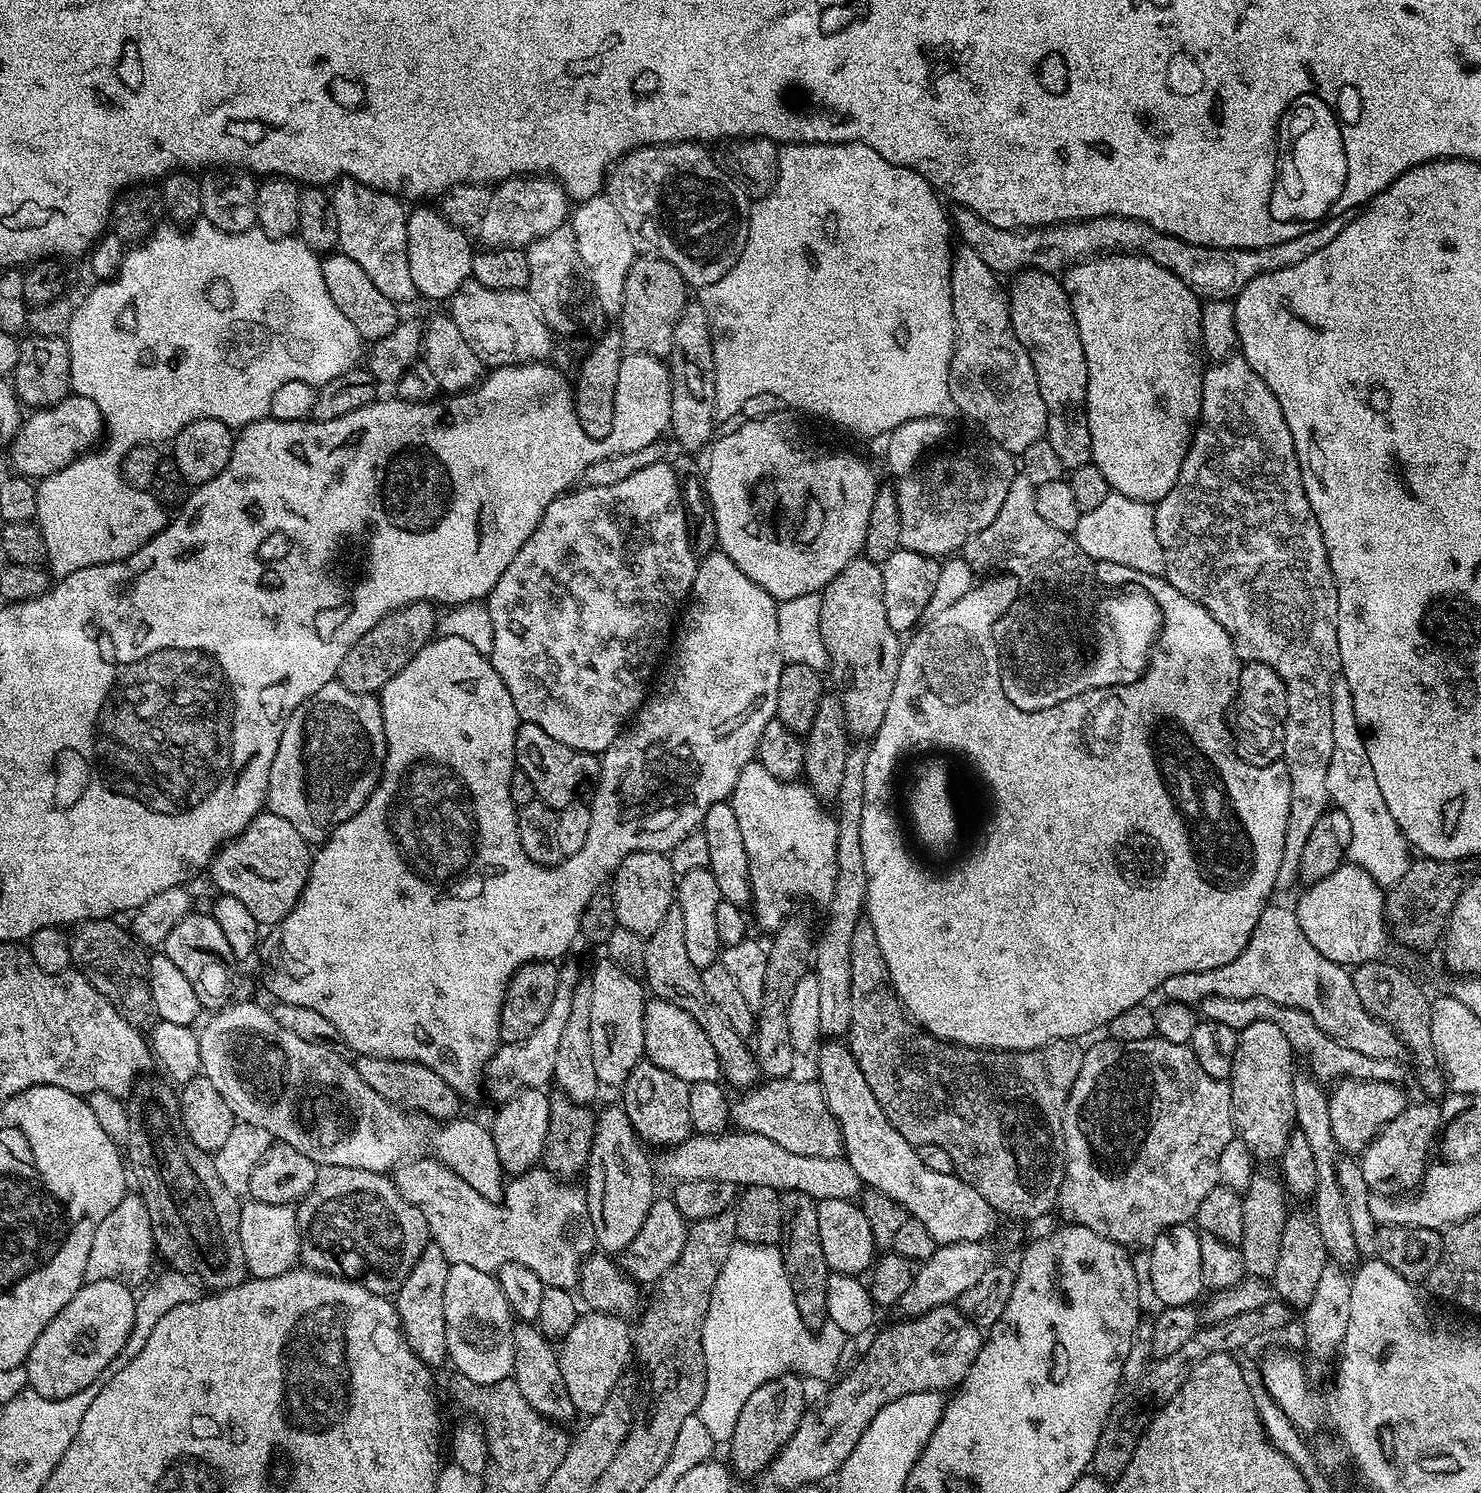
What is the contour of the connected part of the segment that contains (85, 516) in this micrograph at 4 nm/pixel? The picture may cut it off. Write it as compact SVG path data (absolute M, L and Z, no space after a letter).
M206 219L195 221L187 230L180 226L161 226L147 240L129 247L124 253L124 261L120 273L112 280L97 283L96 289L85 298L73 311L72 321L68 327L67 341L70 350L71 391L78 396L90 398L98 406L104 419L106 435L98 450L93 450L79 456L70 466L58 470L54 474L43 477L36 484L38 494L38 510L35 523L46 542L47 567L56 578L68 576L74 570L82 570L86 566L98 566L106 562L118 562L130 558L134 550L142 550L150 538L157 536L166 523L165 505L159 504L151 491L135 488L124 481L122 465L124 455L134 450L140 444L163 445L175 440L183 428L190 422L202 418L220 420L227 428L239 430L256 420L265 419L270 410L270 402L274 399L278 386L283 386L287 380L300 382L323 382L330 378L338 378L338 374L346 374L357 367L362 356L362 341L358 330L354 330L354 322L334 306L334 298L330 298L330 290L326 290L326 281L322 278L321 257L310 251L296 236L287 236L275 240L265 234L260 228L251 228L245 232L223 232Z

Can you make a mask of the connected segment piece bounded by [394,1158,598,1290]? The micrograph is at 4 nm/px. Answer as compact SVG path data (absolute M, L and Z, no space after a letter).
M416 1158L399 1165L395 1169L394 1179L402 1198L422 1210L431 1243L437 1244L442 1254L446 1254L449 1264L465 1264L494 1274L506 1262L518 1262L534 1270L534 1274L538 1274L547 1287L572 1290L579 1285L580 1267L594 1251L598 1228L593 1213L592 1216L588 1213L588 1196L576 1182L565 1182L543 1166L531 1168L529 1172L521 1172L518 1176L520 1204L503 1208L495 1199L478 1194L474 1186L462 1182L454 1170L435 1158Z

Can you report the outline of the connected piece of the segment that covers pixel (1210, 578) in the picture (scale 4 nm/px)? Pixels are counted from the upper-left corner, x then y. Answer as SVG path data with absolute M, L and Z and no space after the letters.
M1231 354L1224 360L1209 363L1204 369L1202 382L1202 402L1200 418L1192 434L1192 443L1182 462L1182 470L1178 470L1178 482L1166 494L1166 498L1158 501L1154 508L1156 517L1154 526L1158 534L1158 542L1162 542L1164 551L1164 576L1182 594L1200 596L1204 605L1212 608L1215 616L1220 617L1228 626L1235 639L1232 644L1241 661L1247 662L1251 657L1268 660L1275 664L1288 680L1291 692L1292 717L1289 717L1288 728L1288 760L1290 778L1290 818L1286 830L1286 846L1282 850L1282 866L1278 866L1277 889L1283 890L1297 883L1302 862L1302 849L1306 847L1306 838L1310 838L1310 830L1322 818L1322 814L1330 807L1328 798L1328 771L1330 770L1330 754L1334 754L1334 730L1332 726L1332 681L1340 672L1340 651L1338 650L1338 590L1330 570L1330 562L1326 554L1326 546L1322 542L1322 530L1318 526L1318 518L1314 510L1310 510L1310 502L1306 498L1306 490L1302 486L1302 470L1298 462L1298 454L1294 450L1294 438L1290 434L1290 426L1286 426L1286 418L1282 418L1282 406L1278 406L1278 398L1262 382L1262 378L1244 360L1243 355Z

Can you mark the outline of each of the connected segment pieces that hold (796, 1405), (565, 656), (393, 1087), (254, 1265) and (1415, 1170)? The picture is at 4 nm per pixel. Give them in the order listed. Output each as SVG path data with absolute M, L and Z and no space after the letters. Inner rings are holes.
M785 1374L767 1380L750 1398L746 1398L746 1406L742 1406L742 1414L738 1414L738 1422L734 1426L732 1439L727 1441L727 1459L730 1468L737 1477L759 1477L782 1446L798 1430L798 1422L802 1422L806 1411L804 1404L805 1381L799 1375ZM732 1459L732 1460L731 1460ZM740 1475L740 1476L739 1476Z
M661 462L654 466L646 466L646 470L638 470L638 474L630 474L630 478L625 478L623 482L614 482L614 486L593 488L580 486L550 502L534 534L526 538L522 550L514 554L514 562L510 562L506 570L502 570L498 582L486 597L486 607L494 630L494 646L490 659L494 670L498 670L502 682L506 682L506 690L510 690L514 710L523 723L542 726L542 730L546 730L550 738L558 738L558 742L566 742L566 746L574 750L603 754L614 742L614 738L620 736L622 729L629 723L630 717L639 712L640 705L649 695L650 681L657 671L656 663L659 660L661 663L666 645L673 635L674 617L689 599L692 583L696 577L698 558L693 554L688 541L682 480L681 477L676 477L676 472L670 465L671 463Z
M356 1056L354 1063L362 1082L366 1082L370 1090L378 1090L378 1094L382 1094L382 1098L386 1098L391 1104L431 1116L440 1122L453 1119L457 1115L458 1093L445 1080L438 1078L434 1070L414 1062L387 1060L373 1056Z
M253 1199L241 1203L238 1234L242 1238L242 1254L246 1258L249 1277L257 1280L278 1278L278 1274L286 1274L297 1267L300 1258L300 1235L296 1221L296 1208L293 1205L271 1204L270 1202L258 1202Z
M1436 1102L1409 1103L1404 1112L1390 1121L1359 1154L1362 1178L1369 1188L1385 1194L1408 1194L1424 1179L1428 1151L1433 1151L1434 1141L1442 1131L1442 1108Z

